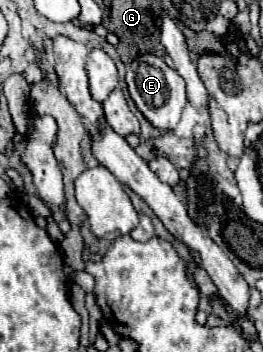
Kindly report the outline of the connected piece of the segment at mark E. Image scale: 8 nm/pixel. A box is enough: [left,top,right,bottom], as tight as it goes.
[125,53,187,131]

